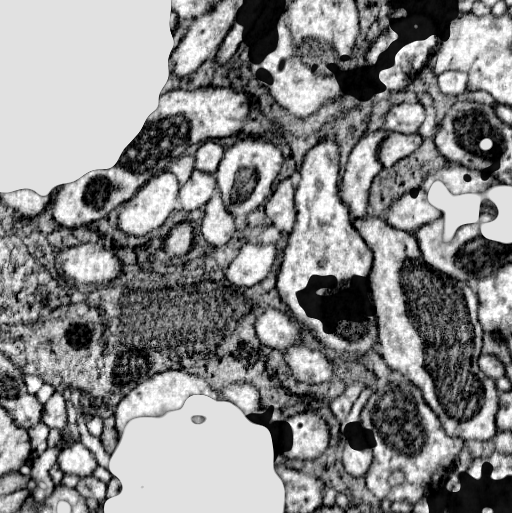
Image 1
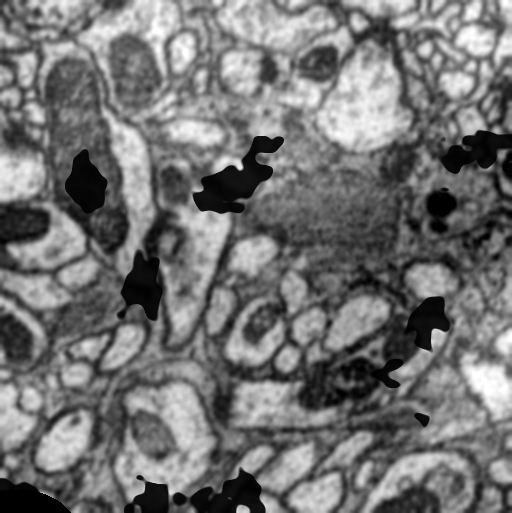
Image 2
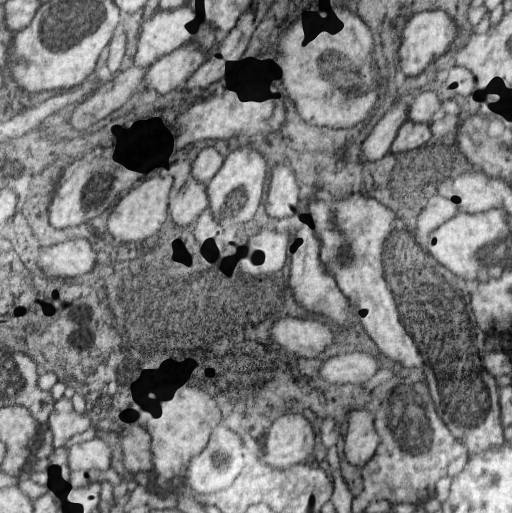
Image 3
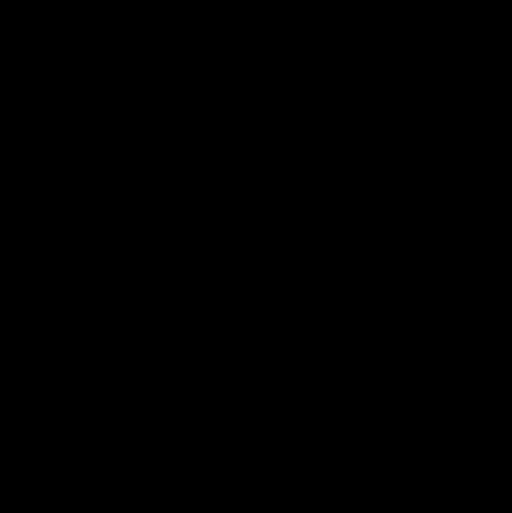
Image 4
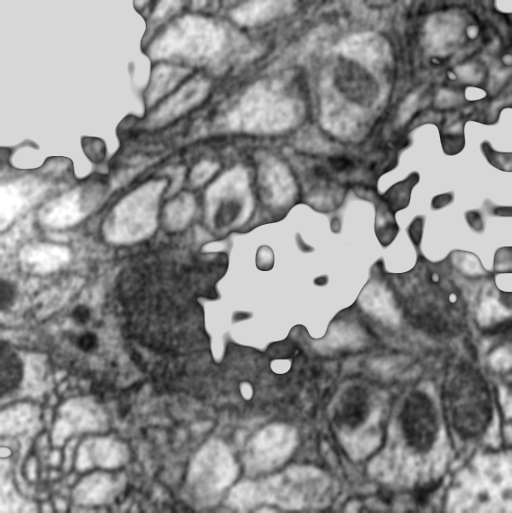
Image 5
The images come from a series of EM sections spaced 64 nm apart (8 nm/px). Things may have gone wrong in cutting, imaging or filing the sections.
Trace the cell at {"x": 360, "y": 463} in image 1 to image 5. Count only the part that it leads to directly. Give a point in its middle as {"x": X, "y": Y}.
{"x": 357, "y": 412}

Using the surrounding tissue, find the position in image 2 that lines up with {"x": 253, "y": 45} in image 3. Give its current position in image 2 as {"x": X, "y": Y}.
{"x": 225, "y": 466}

